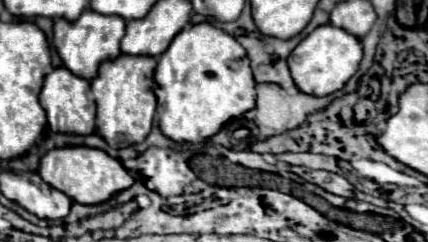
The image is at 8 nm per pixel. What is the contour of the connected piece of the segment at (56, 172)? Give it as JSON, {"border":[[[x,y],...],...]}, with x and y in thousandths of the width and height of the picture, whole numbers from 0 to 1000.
{"border":[[[147,607],[147,616],[114,624],[96,657],[91,723],[124,781],[138,781],[161,822],[171,822],[175,839],[194,839],[194,847],[250,839],[264,806],[311,764],[311,731],[273,657],[255,649],[245,624],[208,616],[208,607]]]}

